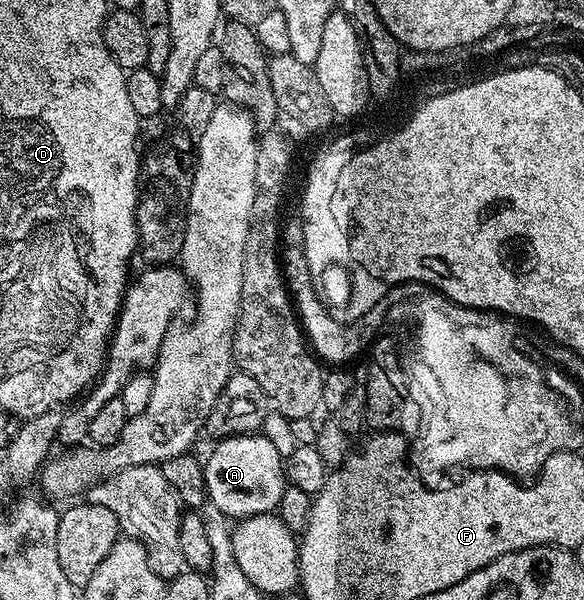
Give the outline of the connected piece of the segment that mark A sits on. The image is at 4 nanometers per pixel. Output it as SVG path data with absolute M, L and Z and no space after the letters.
M244 434L241 436L225 436L218 441L219 444L211 453L208 454L207 460L203 464L203 477L207 487L207 500L221 514L225 514L232 521L238 522L266 512L275 512L281 502L281 494L285 494L288 480L285 471L285 459L277 452L269 438L262 434Z

